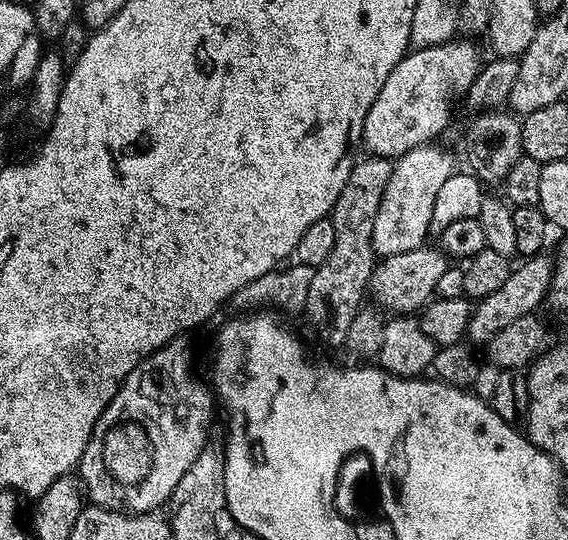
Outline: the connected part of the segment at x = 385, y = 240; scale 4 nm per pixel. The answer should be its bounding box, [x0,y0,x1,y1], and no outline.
[371,145,455,257]

